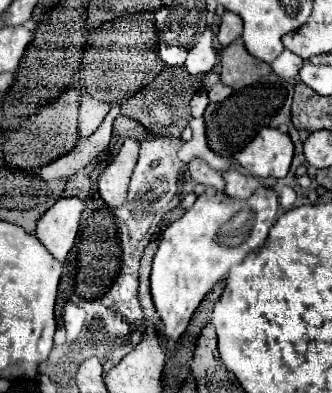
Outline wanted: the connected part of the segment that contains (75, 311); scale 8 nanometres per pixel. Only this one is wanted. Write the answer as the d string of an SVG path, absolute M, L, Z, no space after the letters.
M66 304L64 308L64 328L66 328L66 342L74 342L76 336L80 334L82 326L86 322L84 310L80 310L76 304Z

